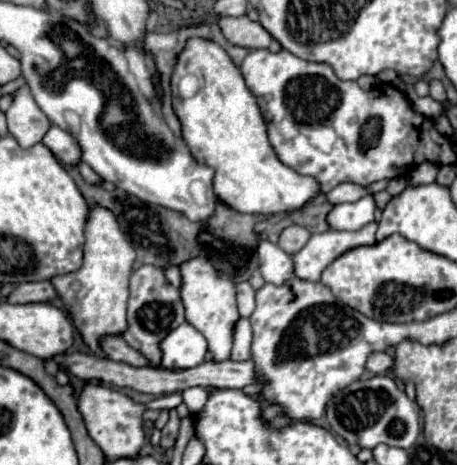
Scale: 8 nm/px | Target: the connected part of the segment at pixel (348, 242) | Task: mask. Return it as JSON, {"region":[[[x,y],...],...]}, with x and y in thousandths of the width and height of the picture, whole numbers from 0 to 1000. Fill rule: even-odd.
{"region":[[[823,480],[796,484],[788,497],[709,497],[687,501],[678,518],[643,548],[643,587],[665,604],[700,604],[705,583],[757,540],[823,523]]]}

